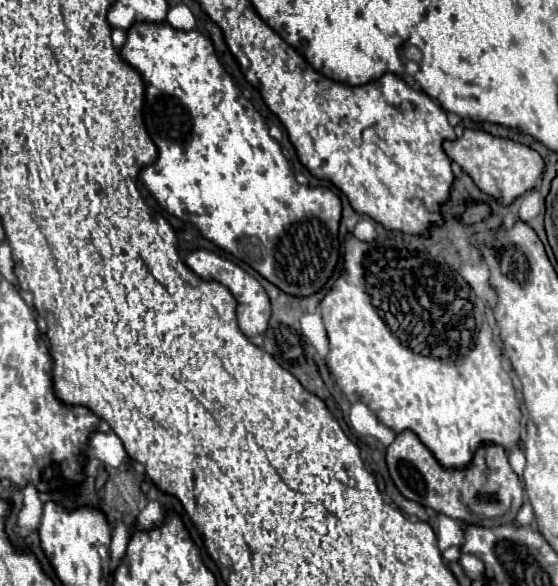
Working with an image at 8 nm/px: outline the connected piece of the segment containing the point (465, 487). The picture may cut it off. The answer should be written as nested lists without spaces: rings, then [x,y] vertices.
[[[403,431],[387,447],[387,467],[397,489],[411,501],[465,523],[497,527],[515,519],[523,503],[523,487],[501,445],[483,443],[465,469],[445,469],[413,431]]]

